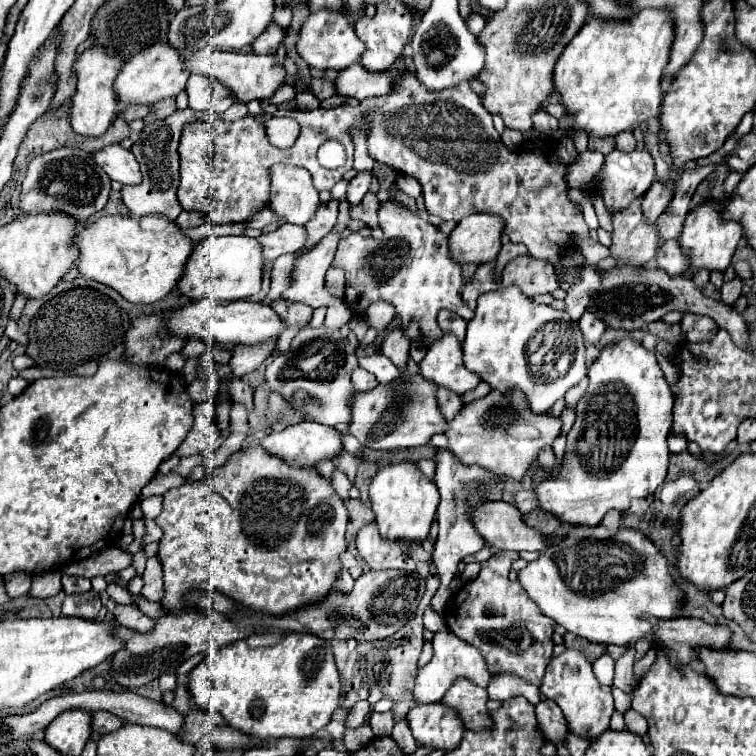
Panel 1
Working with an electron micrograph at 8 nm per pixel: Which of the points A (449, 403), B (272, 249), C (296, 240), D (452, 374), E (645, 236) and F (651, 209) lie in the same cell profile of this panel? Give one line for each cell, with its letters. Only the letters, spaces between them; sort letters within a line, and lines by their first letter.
A
B C
D
E
F

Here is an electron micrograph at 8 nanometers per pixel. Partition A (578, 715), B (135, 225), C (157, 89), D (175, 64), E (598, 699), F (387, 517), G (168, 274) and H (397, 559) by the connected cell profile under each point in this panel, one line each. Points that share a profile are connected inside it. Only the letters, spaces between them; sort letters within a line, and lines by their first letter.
A E
B G
C D
F
H

